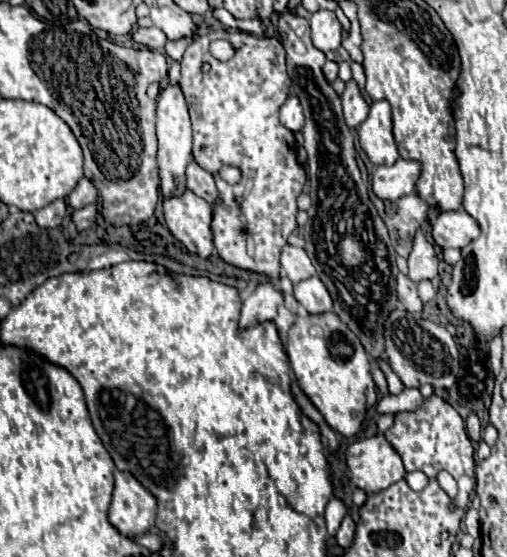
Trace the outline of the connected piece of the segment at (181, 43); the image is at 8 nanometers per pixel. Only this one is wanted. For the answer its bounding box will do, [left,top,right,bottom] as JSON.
[166,37,194,61]

